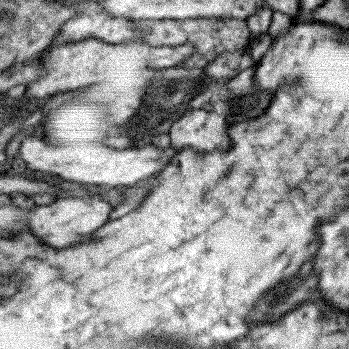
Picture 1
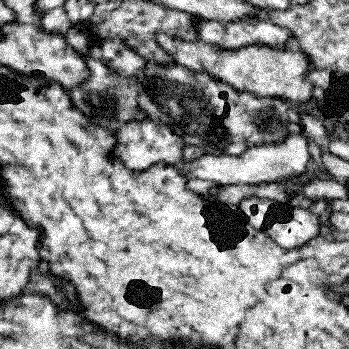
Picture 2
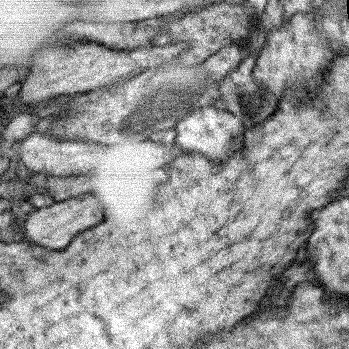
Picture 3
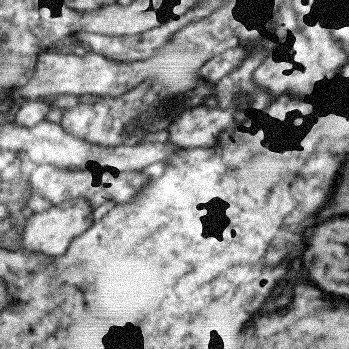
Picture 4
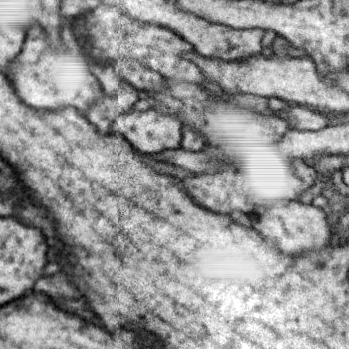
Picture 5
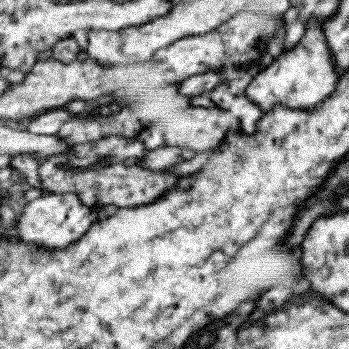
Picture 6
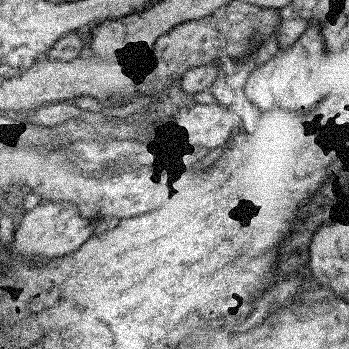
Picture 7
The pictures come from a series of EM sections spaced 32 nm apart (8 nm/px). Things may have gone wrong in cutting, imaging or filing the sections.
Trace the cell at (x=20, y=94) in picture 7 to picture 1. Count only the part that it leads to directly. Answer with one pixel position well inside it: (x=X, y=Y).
(x=69, y=67)

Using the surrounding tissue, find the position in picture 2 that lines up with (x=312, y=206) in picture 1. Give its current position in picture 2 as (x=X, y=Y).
(x=45, y=211)

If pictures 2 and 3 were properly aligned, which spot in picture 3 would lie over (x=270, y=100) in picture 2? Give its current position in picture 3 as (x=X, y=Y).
(x=69, y=95)

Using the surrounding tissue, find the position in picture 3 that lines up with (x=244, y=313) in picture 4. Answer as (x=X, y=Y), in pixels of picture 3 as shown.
(x=242, y=309)

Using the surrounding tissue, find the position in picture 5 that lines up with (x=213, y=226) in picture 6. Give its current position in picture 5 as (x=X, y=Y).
(x=135, y=217)

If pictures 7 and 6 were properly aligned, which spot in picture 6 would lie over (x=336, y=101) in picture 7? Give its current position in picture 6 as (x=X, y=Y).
(x=340, y=101)

